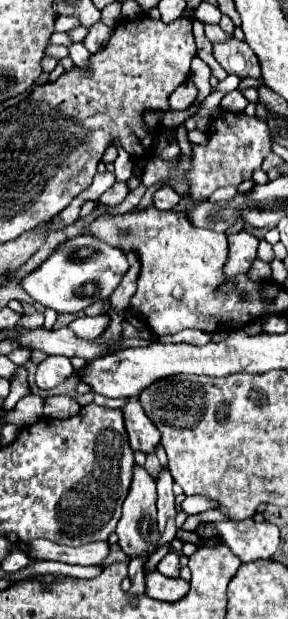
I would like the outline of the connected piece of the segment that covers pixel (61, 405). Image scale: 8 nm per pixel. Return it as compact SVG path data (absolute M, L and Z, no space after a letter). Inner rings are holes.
M49 396L45 398L43 414L53 418L69 418L75 416L81 410L81 406L71 396Z

